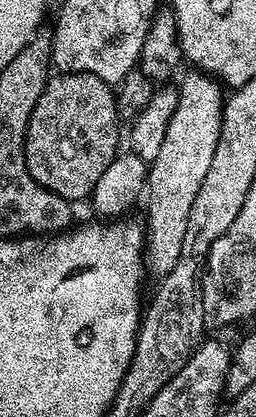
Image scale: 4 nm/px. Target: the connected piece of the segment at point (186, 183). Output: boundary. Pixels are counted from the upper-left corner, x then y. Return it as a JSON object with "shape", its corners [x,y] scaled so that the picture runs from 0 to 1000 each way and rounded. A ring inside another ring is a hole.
{"shape":[[[742,168],[691,213],[688,273],[672,273],[672,293],[656,293],[625,369],[609,369],[609,379],[578,393],[563,633],[617,667],[664,652],[672,638],[688,638],[688,619],[703,619],[719,552],[734,552],[734,513],[750,513],[750,484],[766,484],[766,465],[781,465],[781,444],[797,427],[813,427],[813,398],[828,391],[848,333],[859,331],[875,247],[871,204],[801,173]]]}

